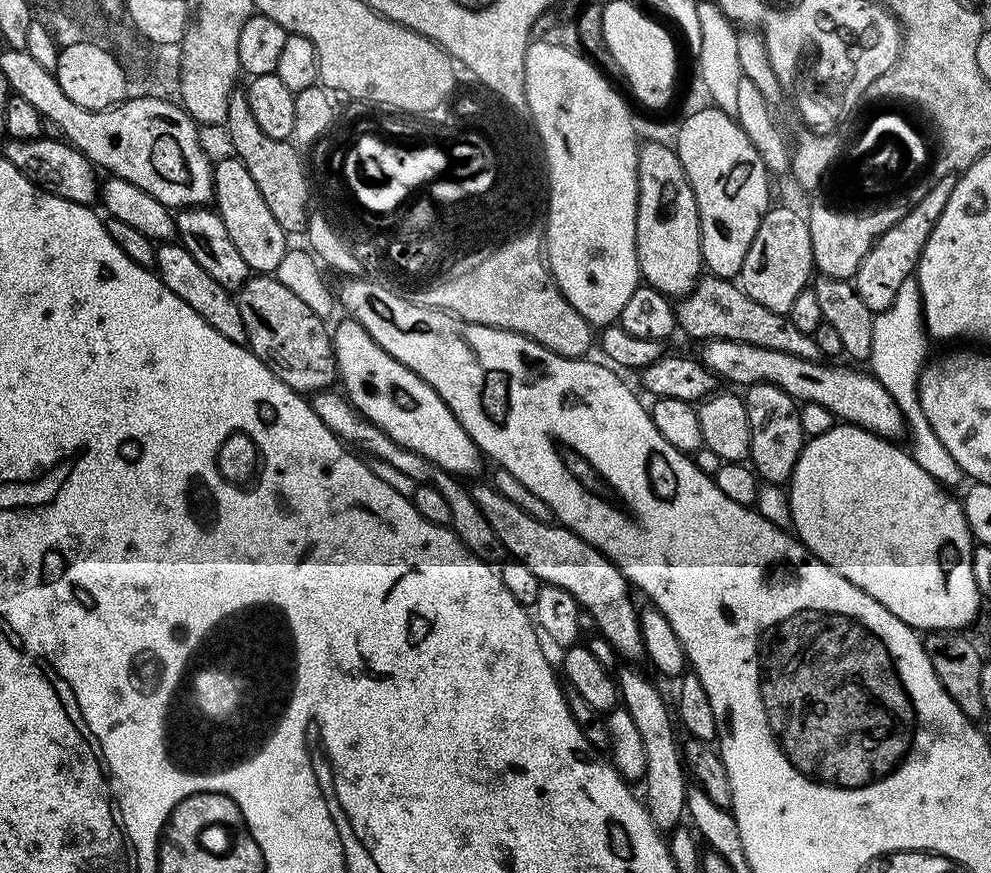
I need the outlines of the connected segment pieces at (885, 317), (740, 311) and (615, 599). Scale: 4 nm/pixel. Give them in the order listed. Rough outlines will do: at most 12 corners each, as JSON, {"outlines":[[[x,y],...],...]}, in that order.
{"outlines":[[[920,281],[873,315],[871,375],[898,402],[910,455],[952,490],[963,470],[920,405],[930,344]],[[701,275],[675,305],[696,342],[762,346],[820,360],[815,335]],[[471,485],[501,549],[645,659],[628,579],[593,544]]]}

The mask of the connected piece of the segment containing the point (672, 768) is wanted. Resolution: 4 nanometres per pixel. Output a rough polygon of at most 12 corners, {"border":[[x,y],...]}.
{"border":[[636,668],[620,698],[646,746],[642,799],[668,834],[685,819],[690,780],[669,701]]}

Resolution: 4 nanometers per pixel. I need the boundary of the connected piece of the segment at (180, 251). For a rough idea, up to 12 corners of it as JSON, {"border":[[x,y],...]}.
{"border":[[178,242],[154,271],[222,338],[247,345],[236,296]]}

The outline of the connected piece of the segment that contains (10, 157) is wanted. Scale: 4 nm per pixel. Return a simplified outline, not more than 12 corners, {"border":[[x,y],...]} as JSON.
{"border":[[5,139],[2,154],[41,192],[91,205],[100,182],[64,140]]}

